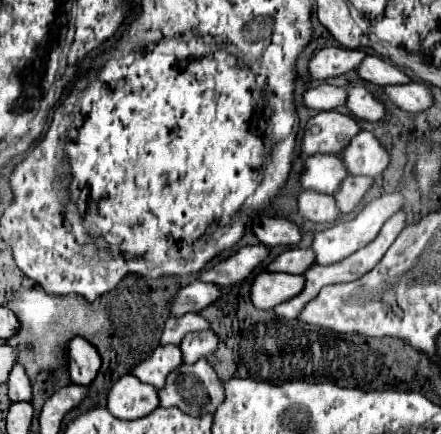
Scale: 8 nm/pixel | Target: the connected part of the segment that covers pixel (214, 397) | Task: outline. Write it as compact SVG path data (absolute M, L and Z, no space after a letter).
M198 360L194 364L180 364L166 376L164 388L158 390L158 400L160 406L176 406L182 412L190 416L200 416L200 414L214 414L214 408L222 402L222 386L212 370L212 366L206 360Z

